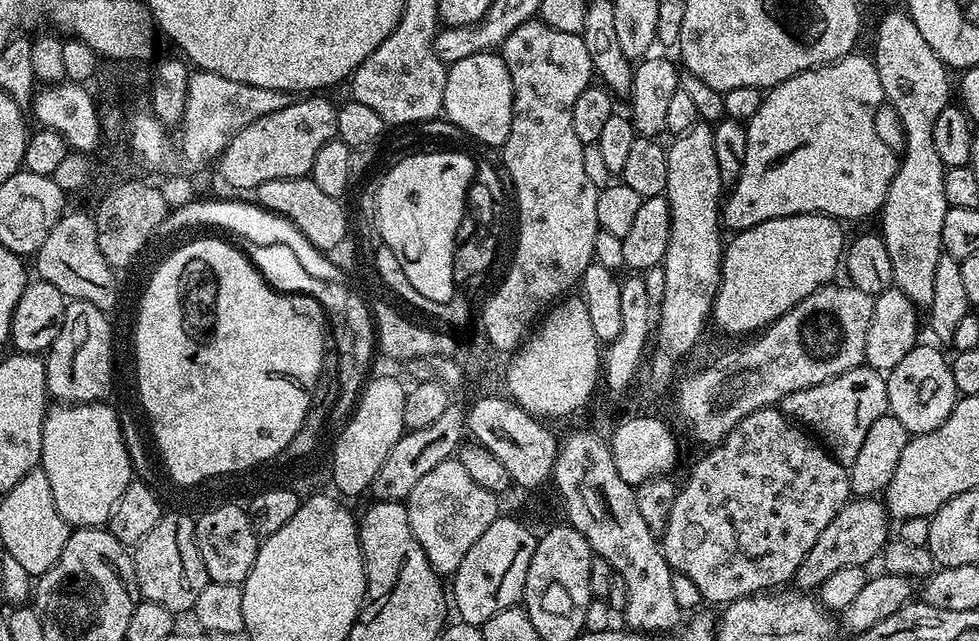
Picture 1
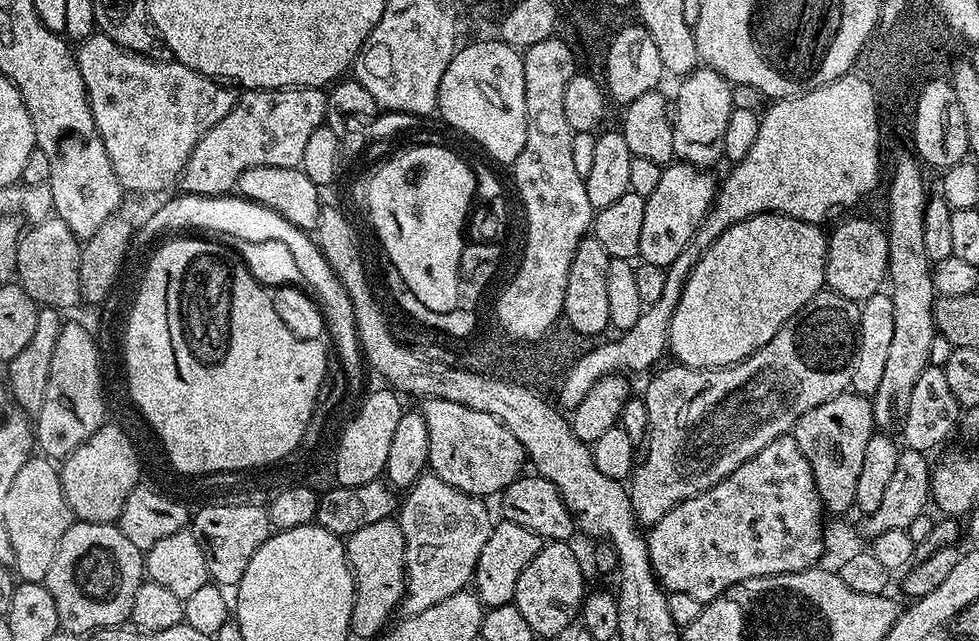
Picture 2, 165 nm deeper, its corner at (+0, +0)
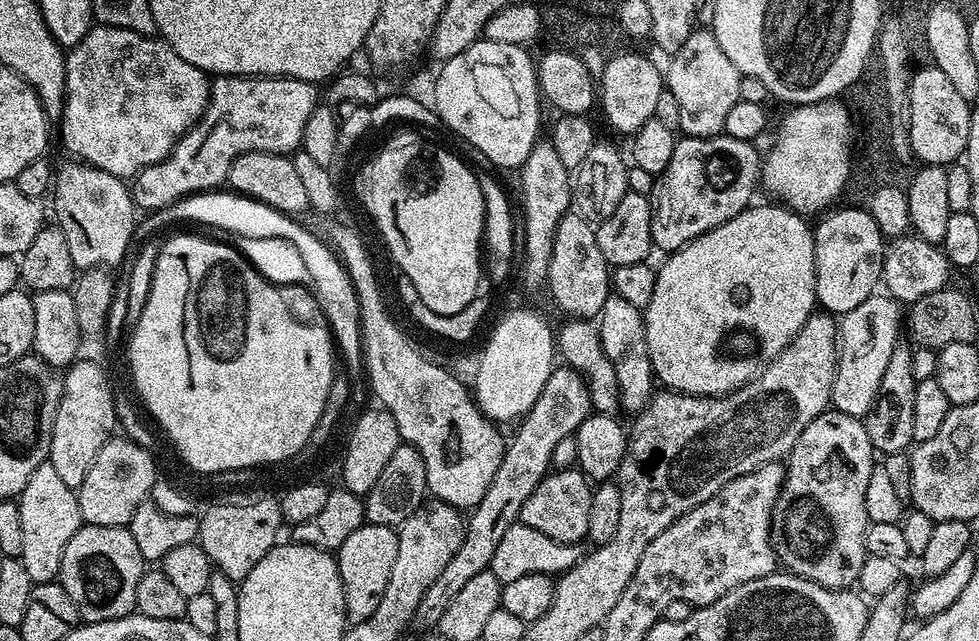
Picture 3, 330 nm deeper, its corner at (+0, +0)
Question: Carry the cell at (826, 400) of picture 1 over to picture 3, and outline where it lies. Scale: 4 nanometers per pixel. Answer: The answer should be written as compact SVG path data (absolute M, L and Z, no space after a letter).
M825 410L798 434L792 451L786 457L786 475L772 511L772 548L783 571L801 576L823 588L848 590L859 581L862 562L868 555L866 530L870 523L866 514L866 486L874 467L874 449L866 434L863 419Z

